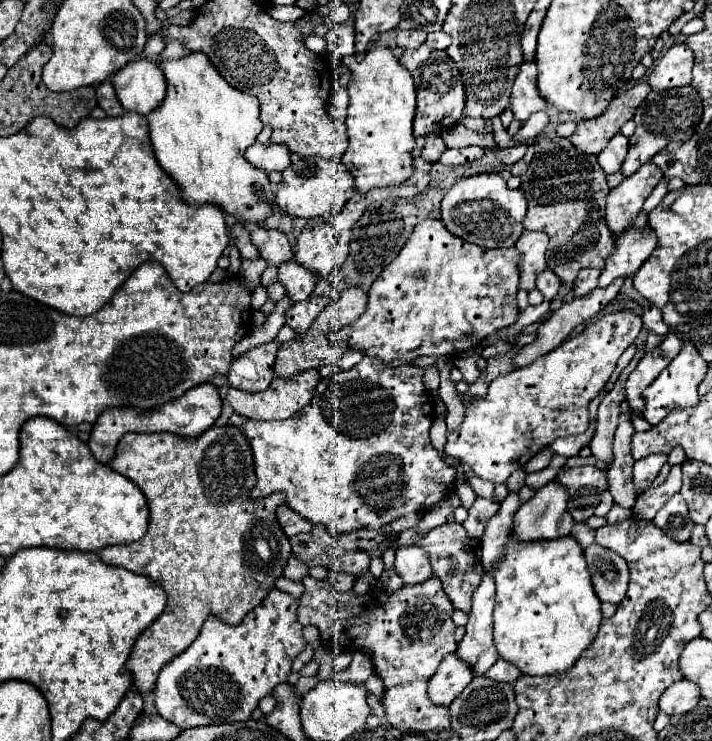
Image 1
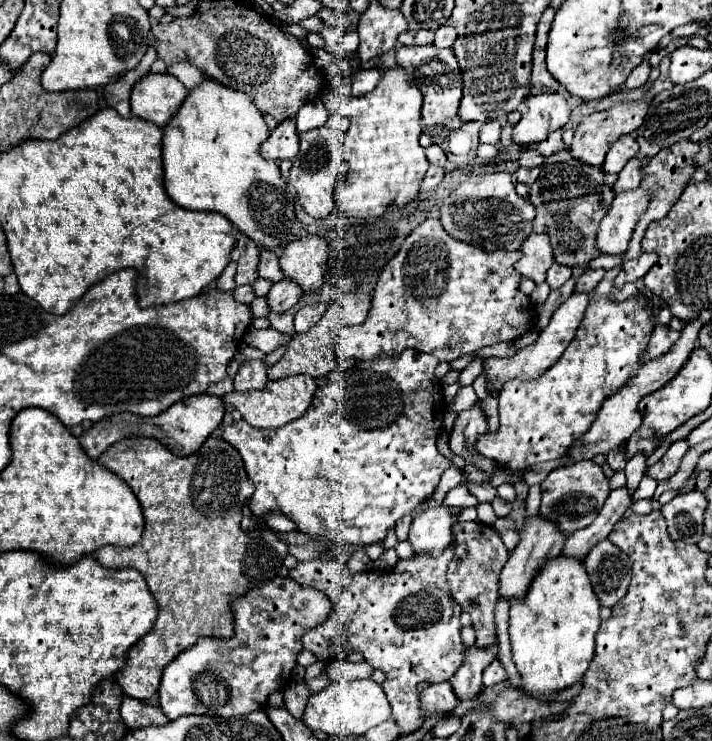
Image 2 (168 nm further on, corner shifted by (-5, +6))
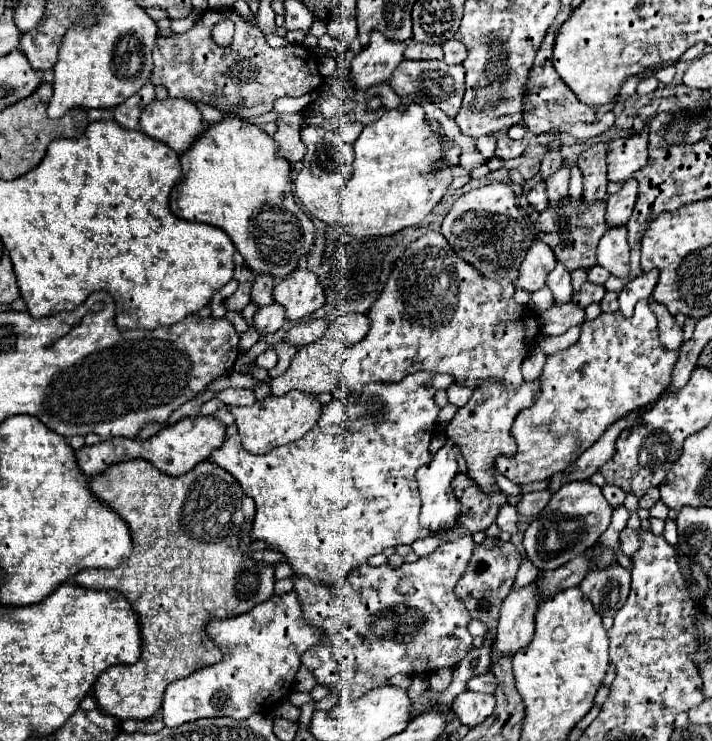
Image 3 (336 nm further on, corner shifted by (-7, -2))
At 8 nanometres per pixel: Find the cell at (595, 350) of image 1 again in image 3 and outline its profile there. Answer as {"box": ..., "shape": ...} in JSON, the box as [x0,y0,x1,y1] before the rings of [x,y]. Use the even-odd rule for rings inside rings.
{"box":[497,300,677,486],"shape":[[[647,300],[637,302],[635,312],[633,312],[631,318],[625,318],[621,312],[603,312],[603,314],[599,314],[595,320],[583,322],[583,324],[581,324],[581,336],[579,336],[579,340],[577,340],[571,348],[561,350],[561,352],[557,352],[557,354],[553,354],[553,356],[547,358],[547,362],[545,362],[545,366],[543,366],[543,384],[541,384],[541,394],[539,394],[537,402],[535,402],[533,406],[525,408],[525,410],[521,410],[521,412],[517,414],[515,422],[513,422],[513,436],[515,436],[515,442],[517,442],[519,450],[517,450],[517,454],[515,454],[513,458],[497,458],[497,470],[499,470],[503,476],[507,476],[511,482],[519,484],[519,486],[521,486],[521,484],[535,482],[535,480],[547,480],[547,478],[551,478],[551,474],[555,474],[555,472],[559,472],[559,470],[565,470],[579,454],[583,454],[593,442],[597,442],[597,438],[609,428],[609,424],[613,424],[615,420],[623,418],[625,414],[629,414],[629,412],[633,412],[633,410],[637,410],[637,408],[643,408],[643,406],[647,406],[649,402],[657,400],[657,398],[663,394],[663,390],[669,386],[669,382],[671,382],[671,370],[673,370],[675,360],[677,360],[677,352],[667,352],[667,350],[663,350],[661,344],[659,344],[657,318],[655,318],[655,314],[651,312]]]}

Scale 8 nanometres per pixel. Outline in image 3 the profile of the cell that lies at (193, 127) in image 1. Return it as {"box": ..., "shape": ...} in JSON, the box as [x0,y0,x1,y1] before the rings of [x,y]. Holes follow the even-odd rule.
{"box":[169,114,315,278],"shape":[[[225,114],[223,120],[211,122],[191,142],[189,150],[179,154],[181,178],[171,190],[169,206],[171,212],[183,220],[205,222],[225,230],[251,270],[267,272],[275,278],[285,278],[291,270],[295,270],[297,260],[311,250],[315,230],[313,230],[313,222],[295,204],[295,198],[291,194],[289,162],[277,158],[275,152],[277,152],[277,144],[267,132],[263,132],[255,124],[249,124],[247,120],[235,114]]]}

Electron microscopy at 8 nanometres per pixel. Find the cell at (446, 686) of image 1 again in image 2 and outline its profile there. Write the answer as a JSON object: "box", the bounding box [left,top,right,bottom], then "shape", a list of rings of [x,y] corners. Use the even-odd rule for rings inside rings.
{"box":[421,682,459,718],"shape":[[[449,682],[431,684],[421,692],[421,712],[425,718],[431,714],[447,714],[455,710],[455,706],[459,706],[459,698],[455,698]]]}

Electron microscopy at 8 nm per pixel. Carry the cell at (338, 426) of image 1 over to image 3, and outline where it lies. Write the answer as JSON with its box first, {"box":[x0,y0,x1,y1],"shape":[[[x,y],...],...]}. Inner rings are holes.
{"box":[211,370,441,586],"shape":[[[417,370],[417,374],[409,374],[401,382],[369,384],[369,386],[363,386],[361,394],[349,394],[345,400],[331,400],[329,404],[321,406],[319,422],[303,438],[299,438],[299,440],[295,440],[291,444],[285,444],[285,446],[277,446],[271,452],[267,452],[267,454],[253,454],[253,452],[245,450],[241,446],[237,434],[229,436],[227,442],[223,442],[221,448],[213,450],[213,454],[211,454],[213,462],[219,464],[221,468],[225,468],[227,472],[231,472],[239,480],[239,484],[245,490],[245,494],[255,500],[257,512],[255,512],[255,520],[253,520],[251,538],[253,540],[265,540],[273,550],[283,552],[287,556],[289,564],[293,566],[295,574],[303,574],[303,576],[311,578],[313,582],[327,582],[331,586],[333,584],[337,586],[337,584],[341,584],[345,580],[345,576],[353,568],[365,564],[369,556],[379,554],[385,548],[395,548],[399,544],[413,544],[415,540],[429,536],[429,530],[419,524],[421,500],[419,500],[419,490],[417,490],[417,482],[415,482],[415,470],[419,466],[427,464],[433,458],[433,454],[429,452],[429,444],[431,444],[431,438],[433,438],[433,432],[435,432],[435,418],[437,418],[437,414],[441,410],[435,404],[435,398],[433,398],[435,396],[435,388],[431,386],[433,376],[435,374],[429,374],[425,370]]]}

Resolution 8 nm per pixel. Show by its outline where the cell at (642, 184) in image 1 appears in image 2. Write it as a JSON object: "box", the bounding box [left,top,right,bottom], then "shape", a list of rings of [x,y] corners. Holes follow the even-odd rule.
{"box":[595,188,647,254],"shape":[[[643,188],[615,196],[611,208],[599,224],[595,246],[603,254],[625,254],[635,222],[643,216],[647,206],[647,192]]]}

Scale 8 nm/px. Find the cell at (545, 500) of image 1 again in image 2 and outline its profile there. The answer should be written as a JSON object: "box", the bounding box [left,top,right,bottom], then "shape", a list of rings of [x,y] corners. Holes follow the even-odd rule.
{"box":[499,516,563,600],"shape":[[[535,516],[525,520],[525,526],[521,530],[521,540],[517,544],[517,548],[511,552],[507,564],[503,566],[501,578],[499,578],[499,596],[503,596],[505,600],[515,600],[515,598],[523,598],[535,578],[535,574],[553,558],[557,558],[563,550],[563,534],[559,534],[559,530],[555,530],[555,526],[551,526],[551,522],[543,522],[543,518]]]}

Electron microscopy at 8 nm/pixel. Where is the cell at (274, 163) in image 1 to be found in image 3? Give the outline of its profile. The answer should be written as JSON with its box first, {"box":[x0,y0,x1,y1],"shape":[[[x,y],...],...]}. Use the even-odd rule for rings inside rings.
{"box":[275,114,305,162],"shape":[[[285,114],[277,122],[275,142],[279,144],[277,156],[285,158],[287,162],[299,162],[305,156],[305,144],[299,140],[301,132],[301,116],[299,114]]]}

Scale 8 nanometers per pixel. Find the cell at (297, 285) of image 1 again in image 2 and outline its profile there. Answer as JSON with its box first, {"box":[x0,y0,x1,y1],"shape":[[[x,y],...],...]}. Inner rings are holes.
{"box":[267,280,303,312],"shape":[[[281,280],[271,286],[271,290],[267,294],[267,306],[271,312],[287,312],[289,308],[293,308],[299,302],[301,294],[303,292],[293,282]]]}

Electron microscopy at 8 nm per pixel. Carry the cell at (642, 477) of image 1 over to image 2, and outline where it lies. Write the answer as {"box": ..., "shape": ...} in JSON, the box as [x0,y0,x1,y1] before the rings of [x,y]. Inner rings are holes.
{"box":[647,440,689,480],"shape":[[[677,440],[671,444],[671,448],[667,450],[667,454],[647,470],[649,476],[653,476],[655,480],[669,480],[677,470],[679,470],[679,464],[681,464],[681,458],[685,456],[685,452],[689,450],[689,444],[687,440]]]}

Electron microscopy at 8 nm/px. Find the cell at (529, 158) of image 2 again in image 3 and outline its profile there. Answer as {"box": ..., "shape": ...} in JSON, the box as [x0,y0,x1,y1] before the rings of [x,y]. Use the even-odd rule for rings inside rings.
{"box":[545,166,569,202],"shape":[[[563,166],[561,170],[557,170],[555,174],[545,178],[545,188],[547,188],[547,196],[549,202],[559,202],[569,194],[569,170]]]}

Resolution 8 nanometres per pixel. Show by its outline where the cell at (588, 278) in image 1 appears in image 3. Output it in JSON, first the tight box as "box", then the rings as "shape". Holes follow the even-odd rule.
{"box":[571,282,605,308],"shape":[[[585,282],[585,284],[581,286],[581,290],[573,294],[571,302],[577,304],[579,308],[585,308],[585,306],[589,306],[591,302],[601,302],[603,294],[605,294],[605,288],[603,288],[603,286],[597,286],[597,284]]]}

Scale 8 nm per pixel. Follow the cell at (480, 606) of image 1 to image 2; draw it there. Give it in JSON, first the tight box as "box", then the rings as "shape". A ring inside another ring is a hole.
{"box":[449,646,497,700],"shape":[[[471,646],[465,654],[463,666],[455,672],[455,676],[449,680],[459,700],[471,700],[481,694],[483,690],[483,670],[497,658],[497,646],[491,646],[487,650],[479,650],[477,646]]]}

